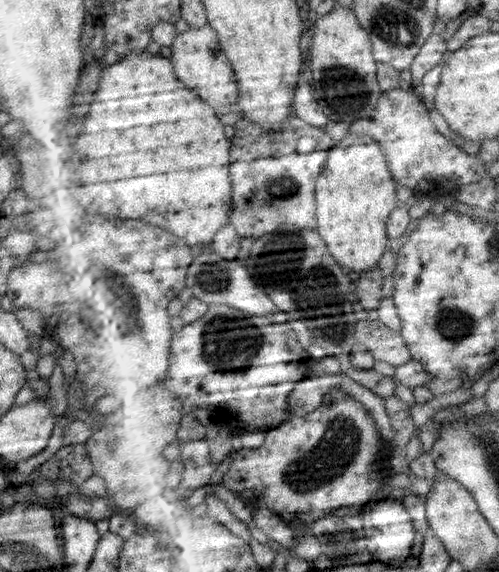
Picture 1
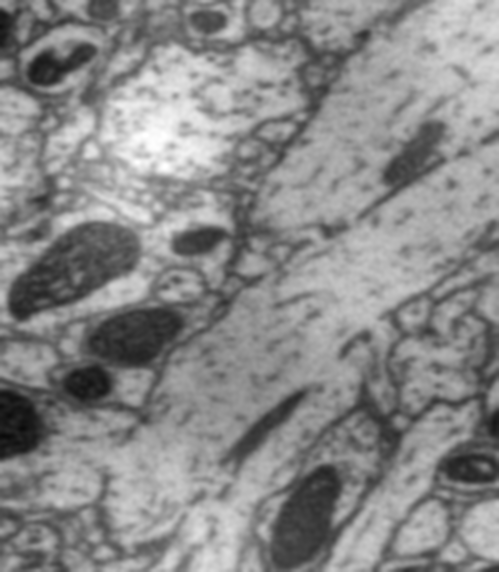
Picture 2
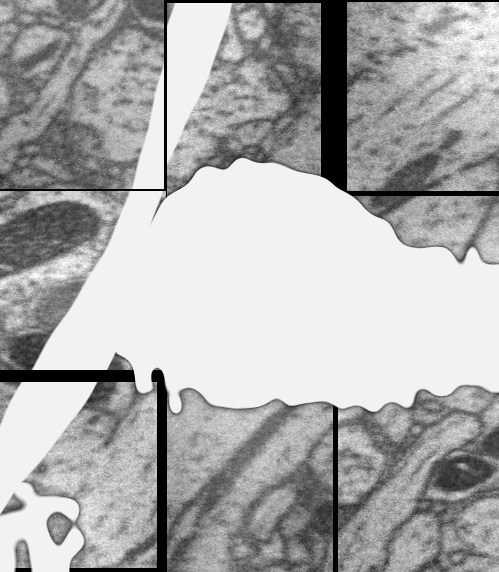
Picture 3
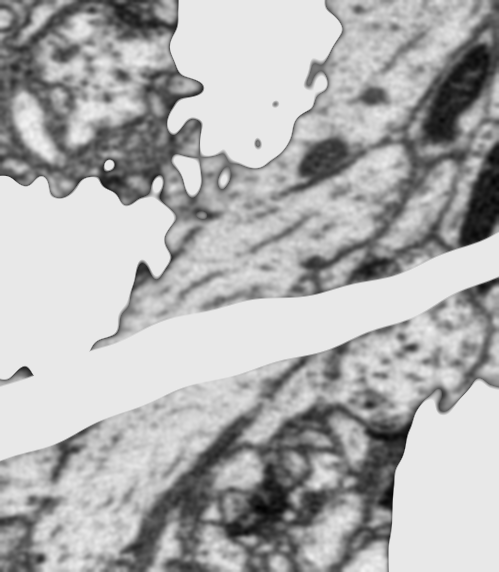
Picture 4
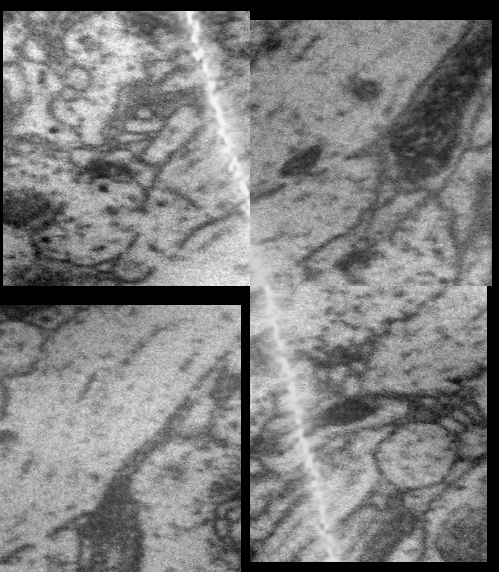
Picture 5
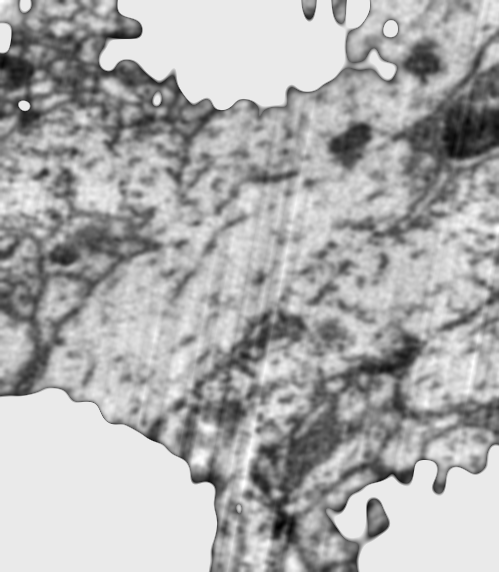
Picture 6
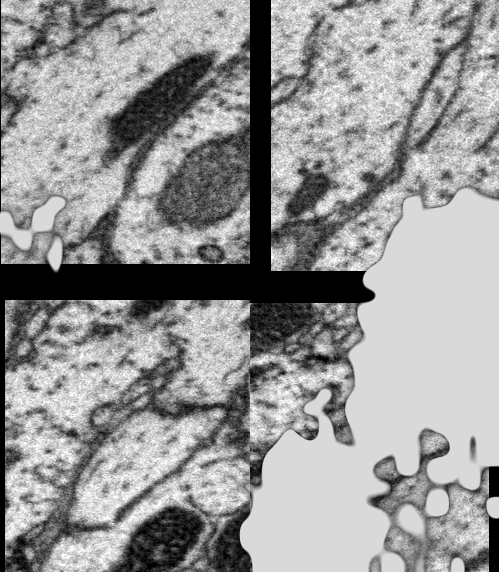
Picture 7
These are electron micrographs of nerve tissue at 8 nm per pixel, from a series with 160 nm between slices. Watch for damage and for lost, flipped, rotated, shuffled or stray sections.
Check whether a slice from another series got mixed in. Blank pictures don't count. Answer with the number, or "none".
1

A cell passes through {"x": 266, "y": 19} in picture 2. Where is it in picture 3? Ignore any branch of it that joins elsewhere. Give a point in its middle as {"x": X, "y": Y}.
{"x": 251, "y": 24}

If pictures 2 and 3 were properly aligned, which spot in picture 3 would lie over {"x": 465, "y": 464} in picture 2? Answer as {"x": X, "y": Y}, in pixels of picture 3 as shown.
{"x": 481, "y": 470}

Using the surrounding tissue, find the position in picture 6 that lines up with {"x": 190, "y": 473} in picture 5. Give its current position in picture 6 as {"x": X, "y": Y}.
{"x": 233, "y": 429}

